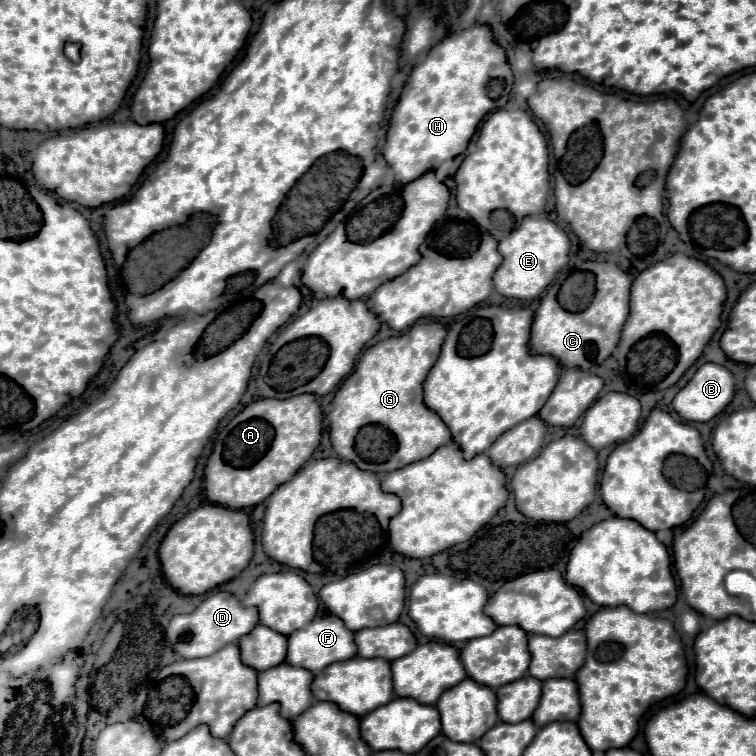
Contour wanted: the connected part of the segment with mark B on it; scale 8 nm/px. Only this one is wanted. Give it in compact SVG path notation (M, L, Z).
M703 364L689 384L673 398L675 412L689 422L709 422L735 396L733 374L719 364Z

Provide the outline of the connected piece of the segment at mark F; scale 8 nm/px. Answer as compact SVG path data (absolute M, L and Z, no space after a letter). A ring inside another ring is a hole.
M329 614L315 618L307 628L301 628L289 636L289 650L287 650L287 660L291 666L301 666L311 672L317 672L321 668L327 668L329 664L337 660L349 660L357 654L355 646L355 632L351 632L341 618Z

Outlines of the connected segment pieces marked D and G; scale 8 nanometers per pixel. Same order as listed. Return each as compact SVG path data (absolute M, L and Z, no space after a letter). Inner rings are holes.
M215 592L209 598L205 598L191 614L173 616L169 628L165 630L165 636L173 644L175 654L179 654L181 658L203 658L211 656L213 652L221 650L231 642L237 642L241 636L249 634L257 624L257 608L241 606L241 602L229 592Z
M441 322L415 324L407 332L381 340L361 354L353 374L347 376L347 380L337 390L333 398L333 410L329 412L331 444L339 458L359 460L359 468L363 470L391 472L405 464L423 460L431 456L439 446L451 442L447 424L439 414L423 404L423 382L441 352L445 334L447 330ZM385 426L397 436L401 444L399 448L395 436ZM371 462L381 464L373 466Z

